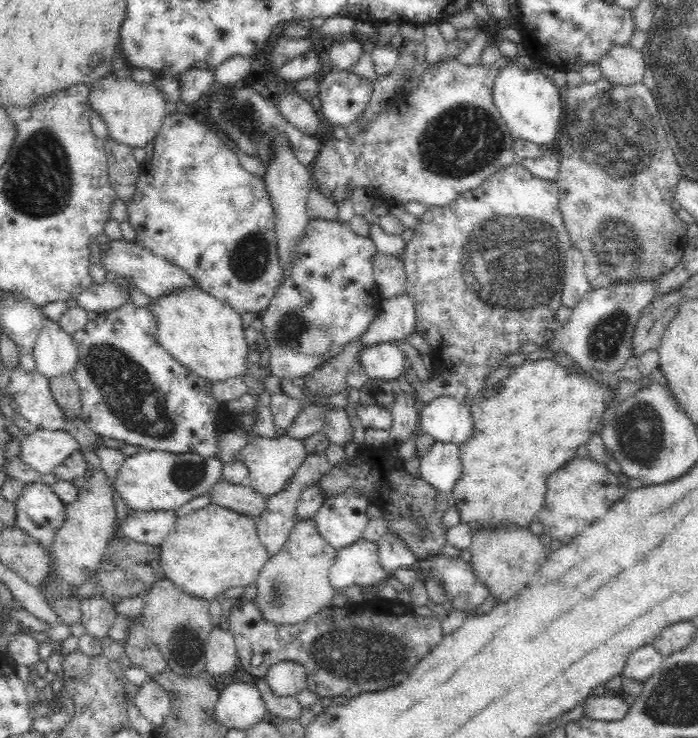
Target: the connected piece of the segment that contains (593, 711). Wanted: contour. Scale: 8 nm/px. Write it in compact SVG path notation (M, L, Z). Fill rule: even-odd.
M619 692L601 696L590 695L583 702L583 716L594 720L622 720L630 710L630 705L624 701L624 697Z

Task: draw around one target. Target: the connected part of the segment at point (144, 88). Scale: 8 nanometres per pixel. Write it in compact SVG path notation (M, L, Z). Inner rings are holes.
M110 70L96 82L88 84L91 110L98 113L107 124L109 136L114 141L132 148L144 147L158 136L160 127L164 124L167 117L166 101L162 97L162 91L158 90L153 82L136 82L131 76L118 79L115 73ZM93 85L95 87L92 87Z

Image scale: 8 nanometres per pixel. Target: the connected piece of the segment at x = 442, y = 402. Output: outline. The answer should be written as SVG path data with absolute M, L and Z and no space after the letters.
M440 396L420 407L420 430L436 441L460 446L473 434L473 420L468 405L450 396Z

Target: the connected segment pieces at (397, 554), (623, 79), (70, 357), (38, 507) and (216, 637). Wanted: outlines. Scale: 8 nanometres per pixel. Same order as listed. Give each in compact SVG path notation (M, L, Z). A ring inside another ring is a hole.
M387 531L378 542L378 561L382 563L388 575L394 574L400 567L414 569L418 560L396 531Z
M629 44L612 46L598 63L603 76L616 86L628 86L643 80L644 61L642 53Z
M43 317L43 328L31 352L37 372L49 380L75 371L78 358L76 344L72 336L61 330L56 319Z
M42 481L26 484L23 486L19 497L15 500L16 522L14 522L14 526L26 531L42 547L50 548L56 531L63 525L65 505L61 498L51 489L50 485Z
M224 625L213 626L205 646L205 676L212 679L236 670L237 650L233 634Z

